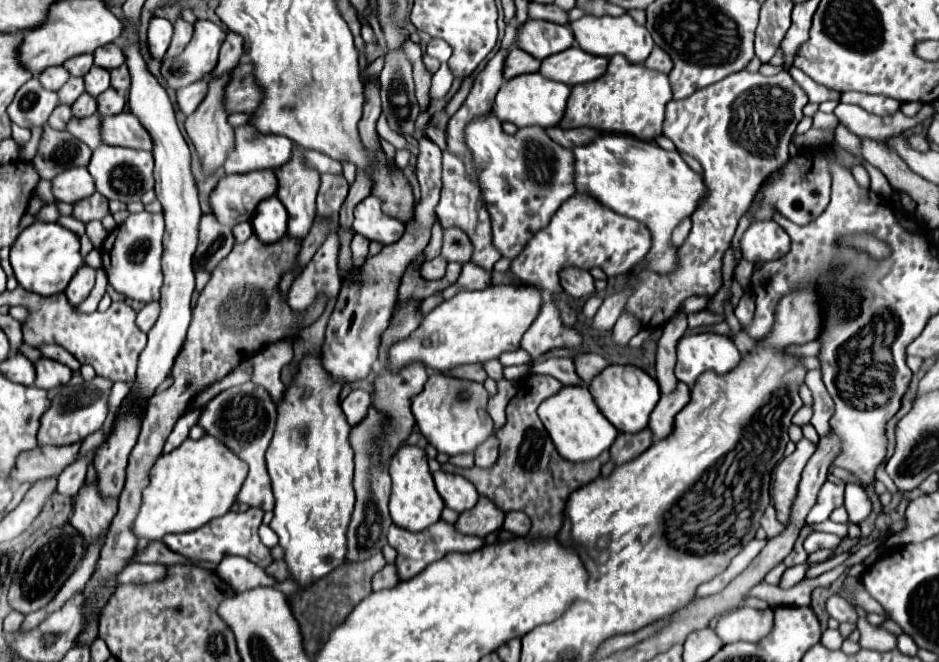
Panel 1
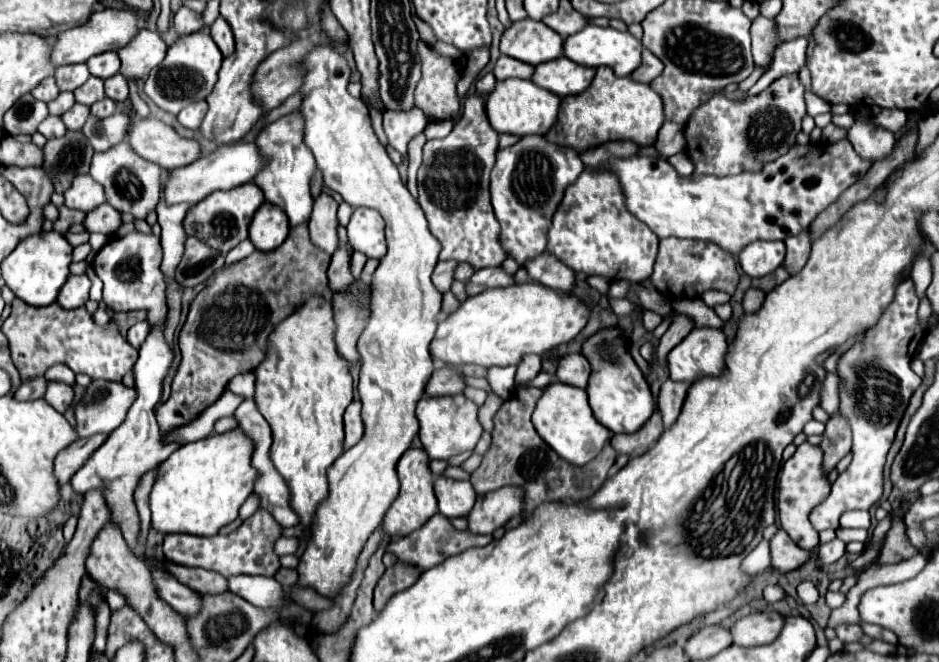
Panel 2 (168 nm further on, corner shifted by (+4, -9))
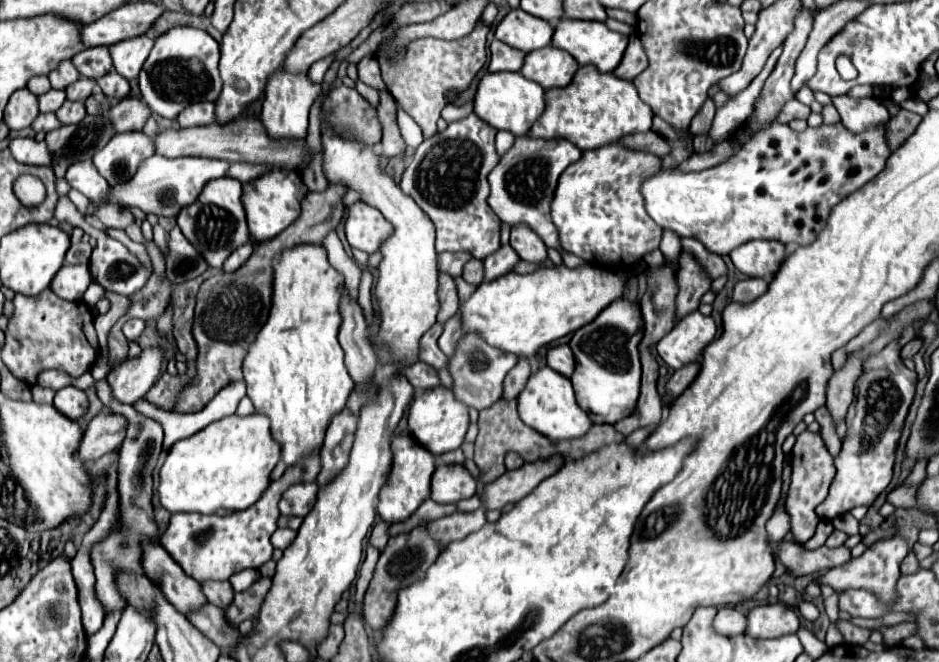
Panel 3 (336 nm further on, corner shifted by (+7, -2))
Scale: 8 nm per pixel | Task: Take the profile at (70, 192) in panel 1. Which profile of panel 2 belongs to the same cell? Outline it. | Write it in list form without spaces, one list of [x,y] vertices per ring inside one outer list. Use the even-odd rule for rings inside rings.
[[[88,174],[76,176],[72,186],[64,192],[64,204],[68,208],[82,210],[82,212],[90,212],[104,202],[106,202],[106,198],[104,198],[102,186],[96,184]]]

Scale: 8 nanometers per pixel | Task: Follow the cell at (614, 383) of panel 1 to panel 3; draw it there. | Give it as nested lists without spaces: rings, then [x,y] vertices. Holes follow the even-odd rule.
[[[617,299],[611,307],[603,309],[597,319],[577,329],[569,341],[575,355],[575,371],[571,383],[575,389],[575,399],[579,407],[589,415],[593,423],[617,423],[631,409],[639,397],[639,377],[641,363],[637,345],[643,337],[643,319],[639,303]]]

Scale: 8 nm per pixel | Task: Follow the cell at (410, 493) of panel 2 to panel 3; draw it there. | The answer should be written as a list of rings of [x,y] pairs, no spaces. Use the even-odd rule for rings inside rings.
[[[397,435],[391,441],[391,469],[387,475],[387,483],[383,485],[379,493],[379,505],[377,513],[385,523],[399,523],[405,521],[425,499],[429,499],[429,485],[431,485],[431,475],[435,471],[435,457],[423,449],[411,435]]]

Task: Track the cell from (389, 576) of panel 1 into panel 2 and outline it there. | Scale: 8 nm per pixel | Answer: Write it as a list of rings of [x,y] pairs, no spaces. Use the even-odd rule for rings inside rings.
[[[396,562],[392,568],[388,568],[374,588],[374,608],[376,608],[376,612],[382,608],[382,604],[386,604],[386,598],[390,598],[396,592],[410,588],[418,580],[418,576],[420,576],[418,568],[414,568],[410,564]]]

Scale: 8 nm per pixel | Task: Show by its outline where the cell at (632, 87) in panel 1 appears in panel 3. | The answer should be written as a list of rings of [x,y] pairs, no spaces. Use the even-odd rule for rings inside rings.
[[[593,65],[579,67],[567,87],[553,87],[545,91],[545,111],[529,129],[531,139],[567,139],[577,149],[587,151],[605,143],[615,143],[631,133],[645,133],[651,129],[653,111],[639,99],[633,81],[615,77],[613,73],[599,73]]]

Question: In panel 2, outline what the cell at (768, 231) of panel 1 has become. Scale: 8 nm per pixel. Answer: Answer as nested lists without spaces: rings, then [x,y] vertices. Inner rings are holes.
[[[756,240],[742,248],[742,252],[738,254],[738,262],[748,276],[756,278],[774,272],[782,264],[784,254],[786,254],[784,242]]]

